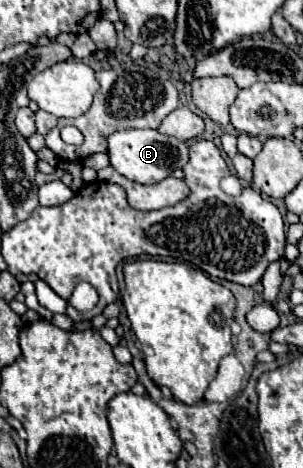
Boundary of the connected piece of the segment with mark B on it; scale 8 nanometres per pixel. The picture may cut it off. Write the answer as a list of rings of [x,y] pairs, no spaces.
[[[119,130],[109,136],[107,144],[109,144],[107,152],[109,152],[111,166],[125,178],[135,180],[139,184],[161,182],[163,178],[171,176],[175,168],[183,168],[189,160],[185,142],[173,136],[165,136],[157,130]]]

